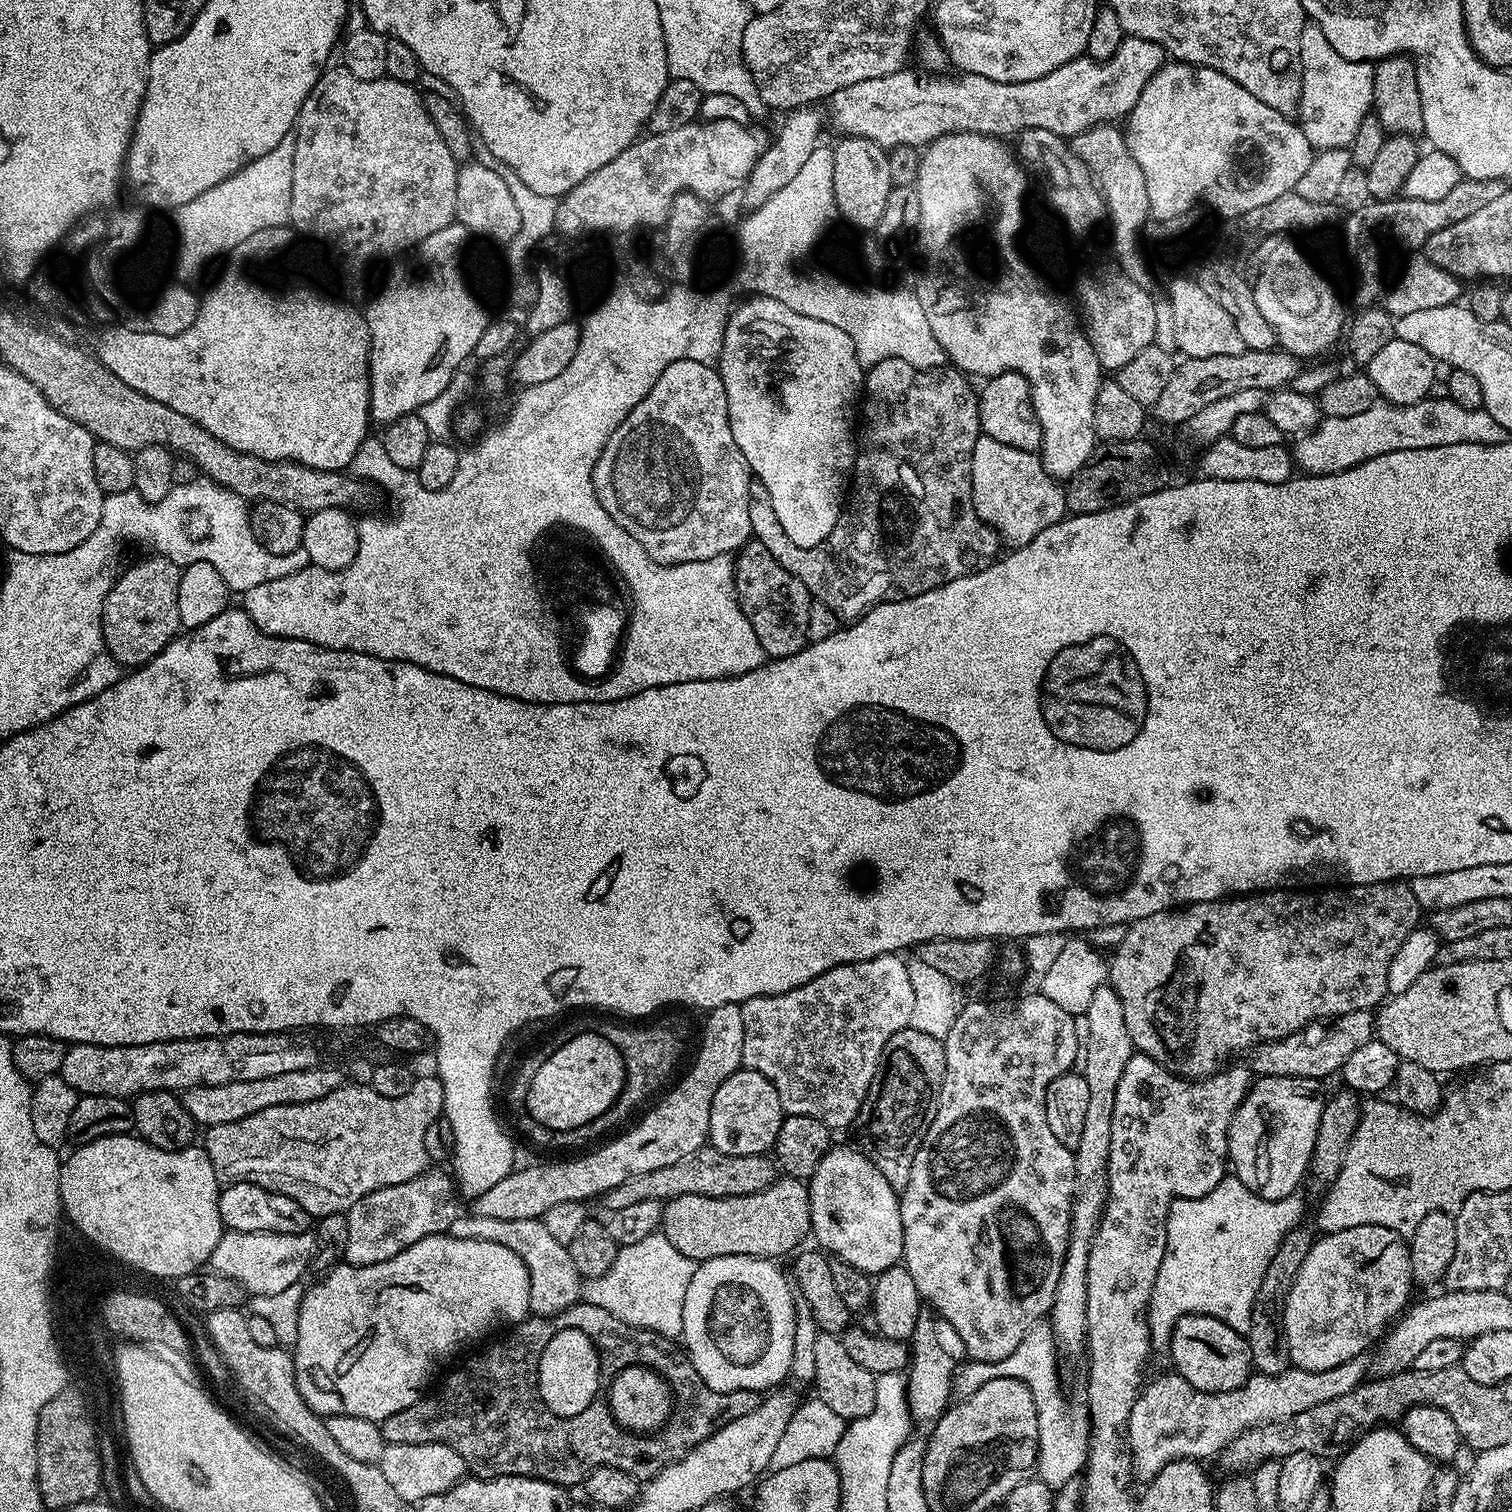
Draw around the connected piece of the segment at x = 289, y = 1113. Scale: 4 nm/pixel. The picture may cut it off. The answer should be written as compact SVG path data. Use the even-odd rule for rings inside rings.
M432 1074L417 1075L402 1098L382 1098L367 1083L345 1082L317 1100L266 1106L266 1110L258 1110L258 1114L250 1114L238 1122L222 1122L208 1128L202 1147L221 1181L245 1180L281 1192L294 1198L313 1218L319 1218L347 1213L366 1194L421 1176L430 1164L423 1144L426 1132L437 1123L436 1119L441 1119L443 1111L444 1091Z

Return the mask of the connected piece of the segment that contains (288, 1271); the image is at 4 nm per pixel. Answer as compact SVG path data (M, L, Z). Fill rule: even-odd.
M225 1231L218 1246L214 1246L210 1261L211 1271L230 1278L244 1287L252 1296L279 1294L286 1286L301 1283L304 1271L309 1271L316 1251L316 1237L311 1231L298 1234L277 1232L234 1232Z

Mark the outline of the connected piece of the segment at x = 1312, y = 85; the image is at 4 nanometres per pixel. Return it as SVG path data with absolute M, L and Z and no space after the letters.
M1305 23L1300 39L1300 111L1298 123L1313 149L1347 149L1362 118L1373 111L1375 67L1366 60L1347 60L1326 42L1316 24Z

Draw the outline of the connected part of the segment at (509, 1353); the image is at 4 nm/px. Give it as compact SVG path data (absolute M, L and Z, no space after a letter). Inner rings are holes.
M520 1330L509 1331L512 1333L509 1334L505 1344L492 1344L485 1352L470 1357L461 1368L454 1369L445 1378L440 1392L434 1393L433 1396L425 1394L418 1402L414 1402L414 1406L406 1406L406 1410L398 1410L398 1414L382 1421L380 1429L385 1441L389 1444L410 1446L418 1446L426 1442L438 1442L442 1446L450 1446L450 1450L458 1450L458 1454L462 1454L465 1469L473 1477L482 1480L497 1480L499 1476L529 1476L531 1480L545 1480L561 1486L569 1486L568 1484L580 1486L593 1468L600 1468L603 1464L633 1474L651 1473L652 1460L658 1459L659 1456L671 1457L673 1454L687 1452L691 1445L701 1444L715 1428L734 1422L734 1418L742 1418L742 1414L750 1414L750 1410L759 1406L762 1399L761 1393L751 1388L739 1388L737 1392L713 1392L697 1376L692 1361L684 1364L684 1360L676 1356L676 1351L681 1349L679 1343L676 1343L673 1348L668 1348L671 1339L666 1338L663 1344L659 1344L659 1336L643 1332L643 1340L640 1340L640 1344L636 1344L636 1352L640 1352L640 1360L648 1360L645 1368L659 1372L667 1380L674 1397L674 1415L651 1438L636 1439L617 1425L612 1418L612 1413L608 1411L607 1403L604 1402L592 1403L576 1417L566 1418L555 1416L545 1405L541 1408L524 1408L524 1380L534 1380L534 1362L550 1342L552 1332L516 1331ZM552 1432L560 1434L560 1440L556 1440L556 1444L548 1440Z

